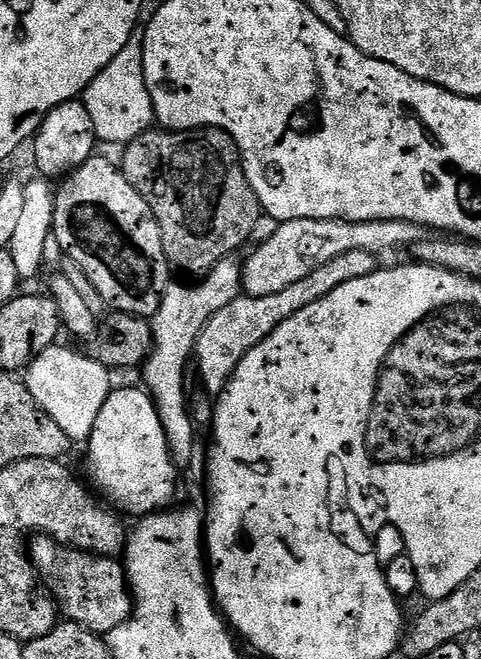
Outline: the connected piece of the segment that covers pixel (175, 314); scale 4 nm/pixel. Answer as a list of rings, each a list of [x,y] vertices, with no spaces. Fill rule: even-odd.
[[[236,258],[218,262],[191,288],[188,284],[169,283],[166,294],[162,298],[162,306],[158,306],[156,315],[151,317],[152,353],[142,365],[142,384],[156,404],[158,418],[165,428],[172,460],[177,466],[188,464],[196,452],[197,425],[192,419],[190,400],[184,397],[184,367],[189,367],[196,351],[196,343],[210,318],[222,310],[222,306],[230,306],[242,294],[242,264]]]

